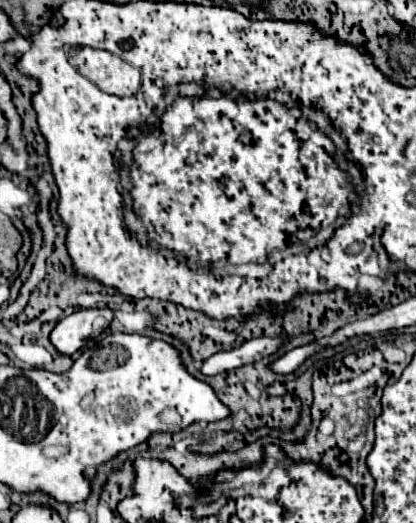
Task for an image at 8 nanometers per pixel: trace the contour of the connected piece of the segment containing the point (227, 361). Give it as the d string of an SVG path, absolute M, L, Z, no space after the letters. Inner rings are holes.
M254 338L254 340L248 340L244 342L242 346L238 348L232 348L232 350L224 350L224 352L216 352L212 354L210 358L206 358L200 366L200 372L206 374L206 376L214 376L214 374L220 374L220 372L228 372L228 370L234 370L238 366L244 366L248 362L254 362L262 356L268 356L268 354L274 354L276 348L284 342L284 338Z

